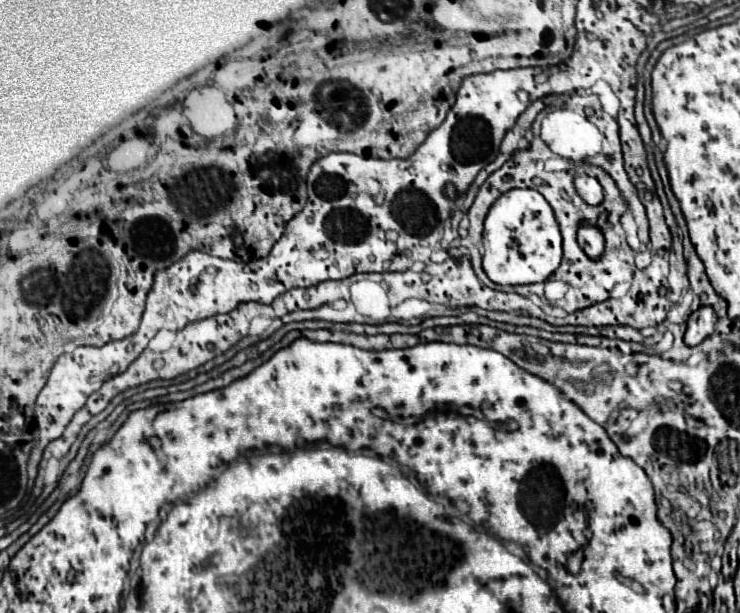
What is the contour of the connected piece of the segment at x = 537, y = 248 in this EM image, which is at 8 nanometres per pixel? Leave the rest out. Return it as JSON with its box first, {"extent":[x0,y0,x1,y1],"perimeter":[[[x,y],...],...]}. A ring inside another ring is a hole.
{"extent":[483,189,561,285],"perimeter":[[[511,189],[491,207],[483,229],[483,269],[497,285],[541,283],[561,263],[561,233],[551,205],[535,189]]]}

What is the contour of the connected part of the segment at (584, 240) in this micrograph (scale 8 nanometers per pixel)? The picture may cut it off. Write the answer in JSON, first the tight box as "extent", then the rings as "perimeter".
{"extent":[577,223,605,259],"perimeter":[[[583,223],[577,231],[577,241],[581,245],[581,249],[591,257],[591,259],[599,259],[599,255],[603,253],[605,249],[605,239],[603,239],[603,233],[595,227],[595,225],[589,225],[589,223]]]}

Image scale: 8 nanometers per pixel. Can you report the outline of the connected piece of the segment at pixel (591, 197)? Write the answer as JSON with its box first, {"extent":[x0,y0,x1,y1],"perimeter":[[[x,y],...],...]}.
{"extent":[575,175,603,205],"perimeter":[[[577,175],[575,189],[587,205],[599,205],[603,201],[603,189],[601,189],[599,181],[589,175]]]}

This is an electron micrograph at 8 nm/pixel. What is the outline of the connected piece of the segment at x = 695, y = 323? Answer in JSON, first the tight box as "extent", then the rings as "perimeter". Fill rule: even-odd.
{"extent":[685,307,717,347],"perimeter":[[[699,307],[695,313],[691,313],[687,321],[687,331],[685,331],[685,343],[689,347],[699,345],[705,341],[709,335],[713,335],[717,323],[717,313],[713,307]]]}

